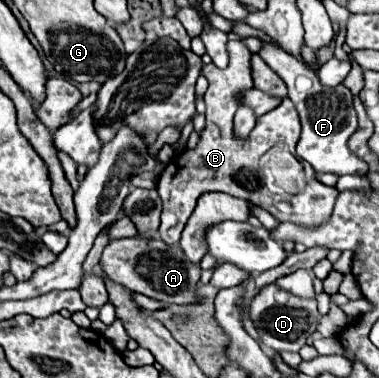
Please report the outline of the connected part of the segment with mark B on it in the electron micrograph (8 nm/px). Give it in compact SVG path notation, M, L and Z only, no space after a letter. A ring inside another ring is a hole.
M229 40L227 50L229 50L231 62L225 70L217 68L215 64L203 66L203 74L207 76L207 80L211 76L211 82L209 82L209 88L205 92L207 122L205 122L205 130L199 136L199 144L193 150L183 150L183 152L175 154L173 160L159 174L157 192L163 200L163 214L161 214L159 234L161 234L161 240L169 246L179 246L181 230L187 224L199 196L205 194L205 192L223 192L223 194L229 194L229 196L243 198L251 204L261 206L263 210L267 210L277 220L287 220L287 222L301 224L301 226L319 226L319 224L327 222L327 218L331 216L335 198L339 194L335 188L329 188L329 186L323 186L321 182L317 182L315 180L315 170L311 170L311 166L307 166L307 162L297 160L295 144L297 144L299 134L301 134L301 124L299 124L299 116L297 116L297 110L295 110L291 100L283 100L279 108L275 108L269 114L257 118L257 124L249 132L247 138L239 140L233 134L233 118L239 106L240 100L238 99L240 99L243 91L252 88L254 85L251 77L251 50L247 46L243 46L243 42L239 42L239 40Z

